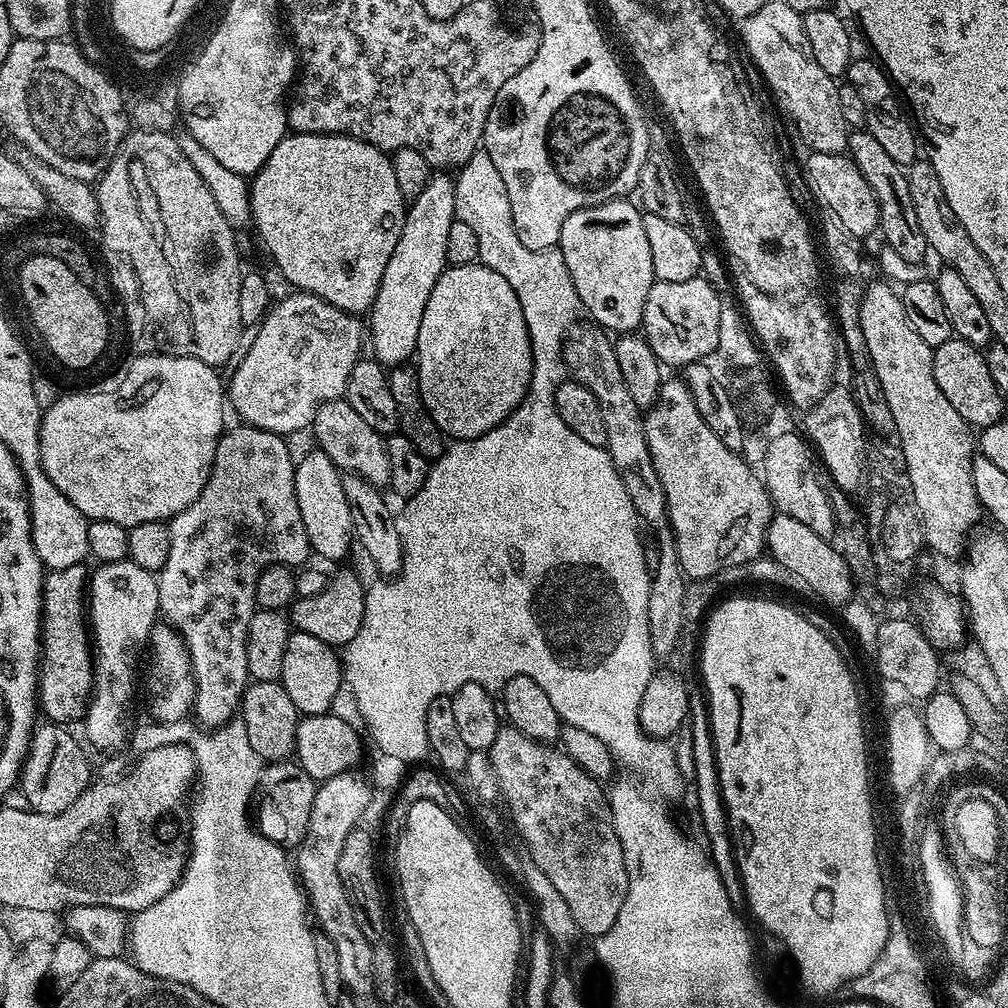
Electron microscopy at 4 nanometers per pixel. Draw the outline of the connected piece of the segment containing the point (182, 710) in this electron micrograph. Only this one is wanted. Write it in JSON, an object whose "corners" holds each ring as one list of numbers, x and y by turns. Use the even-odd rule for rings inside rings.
{"corners":[[157,622,152,627,152,632,148,636,148,646,146,649,146,664,148,669,142,672,142,692,148,695,148,712,153,721,165,726,176,724,179,720,189,719,196,702,196,683,192,677,192,667,190,666,190,654,184,645,184,637,167,622]]}

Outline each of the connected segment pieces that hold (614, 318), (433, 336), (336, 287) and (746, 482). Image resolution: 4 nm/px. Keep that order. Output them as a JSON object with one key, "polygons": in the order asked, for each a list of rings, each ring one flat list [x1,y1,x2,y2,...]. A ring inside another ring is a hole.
{"polygons":[[[628,198,608,200,604,204,596,204,593,208,583,208,574,214,570,214,570,218,566,218,566,222,562,222,560,243,558,245,558,251,562,254,562,258,566,262,566,270,570,270,570,278,574,282,574,290,578,294,583,311,585,313,589,312,589,314,593,316,589,317,591,317,599,327,612,334,632,334,643,325,646,294,650,294,650,286,654,279,652,275,652,263,650,262,650,246,646,243,646,233,642,231,642,212,633,201,633,205,630,201,631,199]],[[482,263,454,264,445,268,444,273,434,282,434,290,430,290,430,299,426,302,426,310,422,310,422,326,418,329,418,342,416,343,416,354,414,367,418,386,422,390,422,402,426,402,426,410,430,410,430,418,438,422,438,426,444,431,445,437,457,440,473,440,486,430,498,426,516,407,522,402,526,390,530,386,532,377,532,351,530,350,530,334,526,330,526,318,522,314,522,302,518,302,518,294,514,294,514,286]],[[292,132,285,134,280,139,278,146,266,158,266,162,250,180,250,206,252,207,252,221,256,226,256,232,264,243,266,251,272,255,276,268,289,280,293,289,301,292,309,292,334,306,343,312,353,314,367,313,371,309,374,298,378,294,378,286,382,282,382,274,386,270,386,262,390,262,390,254,394,254,394,246,398,246,398,238,402,234,404,225,404,213,406,211,406,197,402,190,398,190,398,182,394,179,394,166,391,159,380,149,365,140,359,140,353,136,323,136,317,132]],[[665,379,660,385,656,403,647,409,644,418,644,433,650,446,654,470,662,478,662,490,666,490,668,507,668,525,676,539,676,549,680,565,689,581,711,580,727,573,730,566,758,559,766,548,768,523,772,520,774,509,768,489,759,475,752,473,752,468,743,459,741,453,731,452,722,446,718,434,706,426,694,398,683,379]]]}

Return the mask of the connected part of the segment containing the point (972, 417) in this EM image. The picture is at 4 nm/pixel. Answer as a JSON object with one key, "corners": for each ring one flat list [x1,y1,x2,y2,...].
{"corners":[[950,339,942,342,932,353,934,362,934,382,938,382,938,390,946,394,950,406,962,414,962,418,973,429,982,430,1005,415,1006,399,999,392,998,386,990,378,990,366,986,366,984,352,970,346,970,342]]}

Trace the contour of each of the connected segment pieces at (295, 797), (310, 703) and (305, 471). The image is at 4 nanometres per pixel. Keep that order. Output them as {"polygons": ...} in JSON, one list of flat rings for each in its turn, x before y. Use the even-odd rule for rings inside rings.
{"polygons":[[[295,759,273,760,265,763,260,770,256,795,254,797,254,824,270,842,285,850,295,849,310,826,310,810,314,806,317,781,306,774,306,770]],[[293,631,286,642,286,658,282,658,282,674,280,675,280,684,286,690,286,694,290,694,290,702,294,702,296,711,304,716,323,716,333,711,332,703,336,700,336,695,339,694,340,688,342,692,342,685,344,684,344,670,342,667,341,657,338,655,337,649,333,645,322,642,318,638,314,638,314,634,306,634,305,632]],[[315,450,295,463,294,490,298,498,298,514,306,526,309,549,324,560,340,560,354,548,354,533,350,518,350,502,342,490,342,473,325,452]]]}

